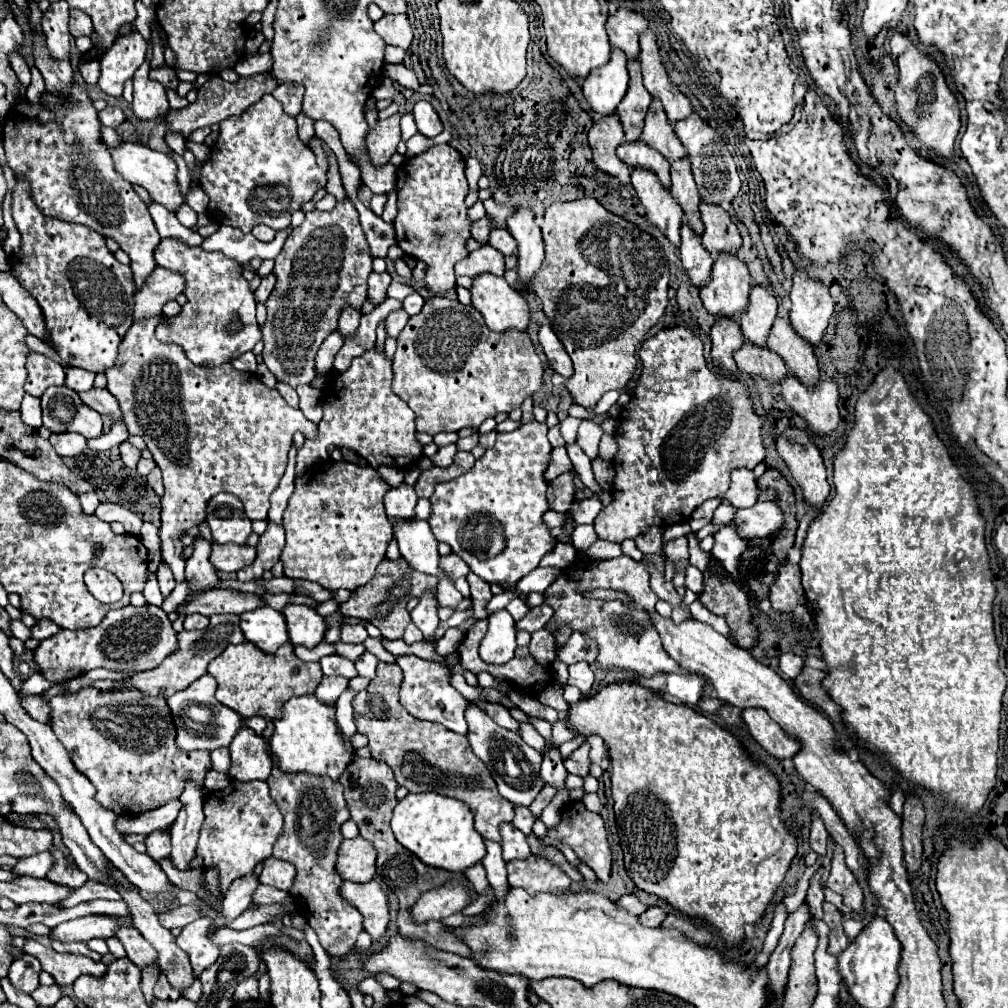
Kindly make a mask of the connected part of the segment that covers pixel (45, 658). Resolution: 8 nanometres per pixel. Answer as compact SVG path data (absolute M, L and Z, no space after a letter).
M152 604L140 608L124 606L120 610L110 610L96 628L86 628L80 632L58 630L54 636L42 640L34 650L34 664L48 682L62 684L94 668L114 672L152 670L174 650L176 632L172 630L172 624L162 608Z

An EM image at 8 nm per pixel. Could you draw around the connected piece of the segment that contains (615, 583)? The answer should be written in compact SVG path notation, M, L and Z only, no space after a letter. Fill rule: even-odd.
M576 556L574 566L568 566L562 570L562 574L546 588L544 592L544 604L548 604L554 610L554 616L544 626L554 638L560 626L570 626L572 632L588 632L592 640L598 644L598 656L594 666L596 668L618 668L618 670L630 670L638 678L652 678L656 674L692 674L700 676L698 672L688 672L676 664L664 652L660 636L652 624L652 612L654 604L658 602L656 594L650 588L650 574L648 568L630 556L618 556L610 560L588 560ZM596 588L608 588L608 590L622 590L632 598L632 606L626 606L620 600L594 600L586 598L584 592L596 590Z

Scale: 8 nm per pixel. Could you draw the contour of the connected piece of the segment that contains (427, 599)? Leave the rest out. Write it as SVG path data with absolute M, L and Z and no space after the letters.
M426 592L424 596L420 596L420 604L410 612L412 622L416 624L416 628L424 634L424 642L430 642L434 638L434 632L438 628L438 602L436 596Z

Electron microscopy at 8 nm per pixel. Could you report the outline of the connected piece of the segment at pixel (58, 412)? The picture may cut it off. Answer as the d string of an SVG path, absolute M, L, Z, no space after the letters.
M52 386L42 396L42 420L50 432L78 432L84 438L102 434L102 416L86 406L68 386Z

